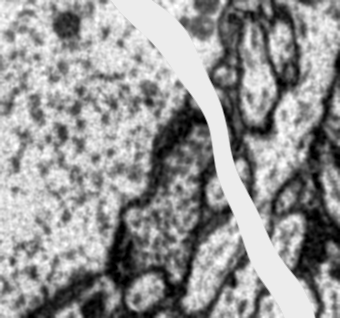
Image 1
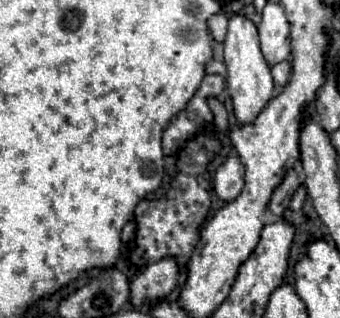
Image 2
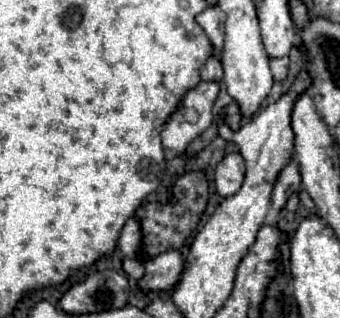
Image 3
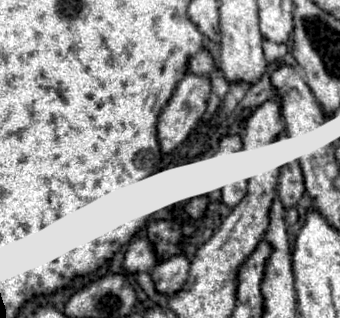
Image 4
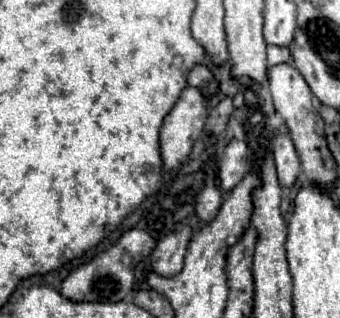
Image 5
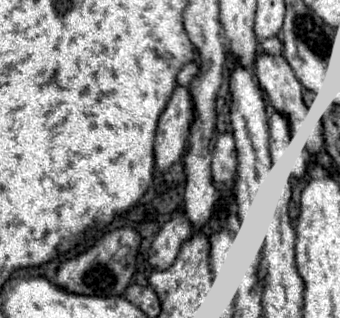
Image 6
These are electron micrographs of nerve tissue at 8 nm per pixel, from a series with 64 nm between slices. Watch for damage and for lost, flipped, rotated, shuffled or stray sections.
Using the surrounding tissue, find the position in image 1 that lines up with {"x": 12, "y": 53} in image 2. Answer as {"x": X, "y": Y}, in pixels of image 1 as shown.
{"x": 10, "y": 54}

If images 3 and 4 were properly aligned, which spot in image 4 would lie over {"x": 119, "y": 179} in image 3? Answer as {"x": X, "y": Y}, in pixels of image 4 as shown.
{"x": 114, "y": 167}

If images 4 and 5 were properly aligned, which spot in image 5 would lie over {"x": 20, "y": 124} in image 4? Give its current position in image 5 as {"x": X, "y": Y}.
{"x": 24, "y": 133}

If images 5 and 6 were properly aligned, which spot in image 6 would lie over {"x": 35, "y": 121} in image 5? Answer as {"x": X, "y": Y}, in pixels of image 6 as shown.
{"x": 20, "y": 114}

